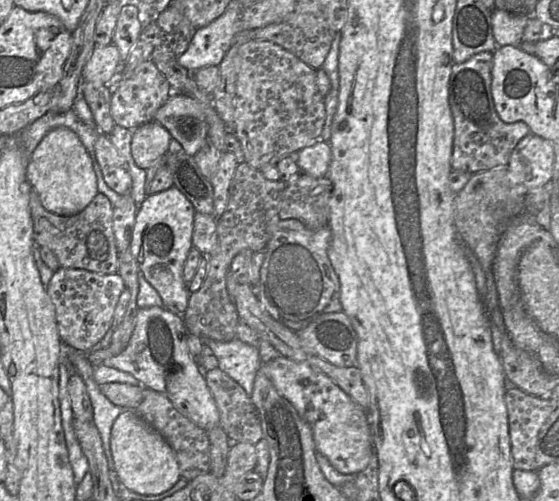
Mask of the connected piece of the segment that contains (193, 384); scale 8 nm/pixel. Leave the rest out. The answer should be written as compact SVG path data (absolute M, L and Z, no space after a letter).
M164 306L138 308L129 343L120 354L106 359L103 365L130 373L140 385L166 396L182 415L208 431L220 426L220 415L207 386L205 372L189 353L187 336L182 316Z

